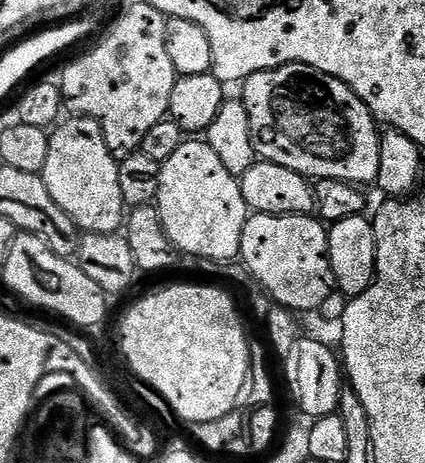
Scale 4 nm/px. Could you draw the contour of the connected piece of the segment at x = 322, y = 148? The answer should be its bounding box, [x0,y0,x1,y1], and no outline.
[242,63,381,185]

